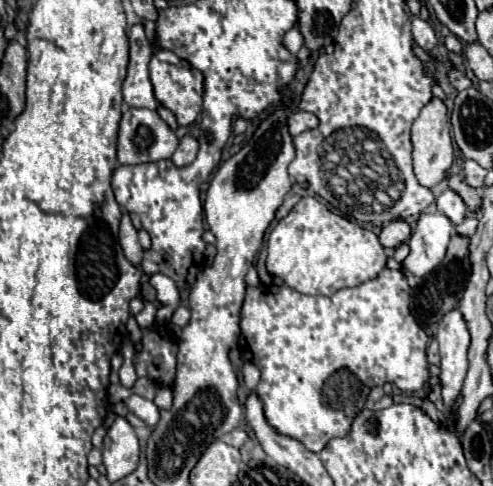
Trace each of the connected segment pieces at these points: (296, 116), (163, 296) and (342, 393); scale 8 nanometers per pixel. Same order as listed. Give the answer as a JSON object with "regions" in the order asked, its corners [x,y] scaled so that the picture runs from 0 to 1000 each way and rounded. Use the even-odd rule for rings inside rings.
{"regions":[[[[594,230],[586,243],[582,243],[582,259],[586,259],[586,276],[590,280],[602,280],[619,267],[631,267],[643,259],[643,243],[627,230]]],[[[327,560],[306,564],[302,580],[318,597],[318,617],[331,626],[331,634],[318,638],[318,658],[323,663],[343,663],[351,638],[363,630],[363,597],[359,597],[359,584],[343,568],[335,568]]],[[[781,556],[761,576],[748,576],[748,580],[740,580],[740,584],[732,584],[724,593],[696,593],[696,597],[680,601],[675,609],[623,609],[623,605],[602,601],[602,597],[590,597],[586,588],[558,588],[558,584],[546,584],[546,588],[533,584],[533,588],[521,588],[521,593],[505,588],[497,621],[493,621],[493,638],[489,638],[485,720],[493,724],[493,737],[501,745],[517,749],[529,761],[529,786],[517,798],[517,811],[533,827],[538,860],[542,860],[542,868],[566,893],[606,905],[631,930],[651,930],[671,901],[700,897],[700,889],[708,889],[708,872],[716,868],[716,856],[736,840],[736,831],[744,823],[744,811],[748,811],[748,802],[757,794],[769,794],[769,790],[781,790],[781,786],[801,786],[817,807],[846,807],[846,802],[854,802],[862,794],[862,786],[870,782],[862,716],[866,716],[866,687],[846,671],[846,663],[838,658],[838,650],[830,642],[826,576],[822,576],[822,568],[809,556]]]]}

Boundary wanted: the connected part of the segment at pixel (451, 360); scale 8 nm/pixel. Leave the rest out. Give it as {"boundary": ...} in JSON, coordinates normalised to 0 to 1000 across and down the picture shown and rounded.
{"boundary":[[[931,634],[907,642],[886,679],[890,724],[895,724],[895,794],[899,794],[899,827],[915,835],[935,807],[939,782],[947,774],[947,724],[955,708],[951,675],[931,642]]]}

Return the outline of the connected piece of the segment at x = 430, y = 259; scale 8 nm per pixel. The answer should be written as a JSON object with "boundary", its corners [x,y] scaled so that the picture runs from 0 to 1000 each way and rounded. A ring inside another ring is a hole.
{"boundary":[[[854,440],[846,465],[830,490],[830,527],[817,539],[826,556],[842,568],[862,568],[874,560],[899,531],[911,502],[919,457],[903,440]]]}

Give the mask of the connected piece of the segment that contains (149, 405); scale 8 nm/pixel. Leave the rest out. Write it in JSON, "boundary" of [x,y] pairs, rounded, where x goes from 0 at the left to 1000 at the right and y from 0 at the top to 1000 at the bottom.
{"boundary":[[[266,811],[254,831],[258,831],[262,848],[282,856],[302,877],[314,877],[323,868],[323,840],[306,823],[298,823],[298,819],[282,815],[282,811]]]}

